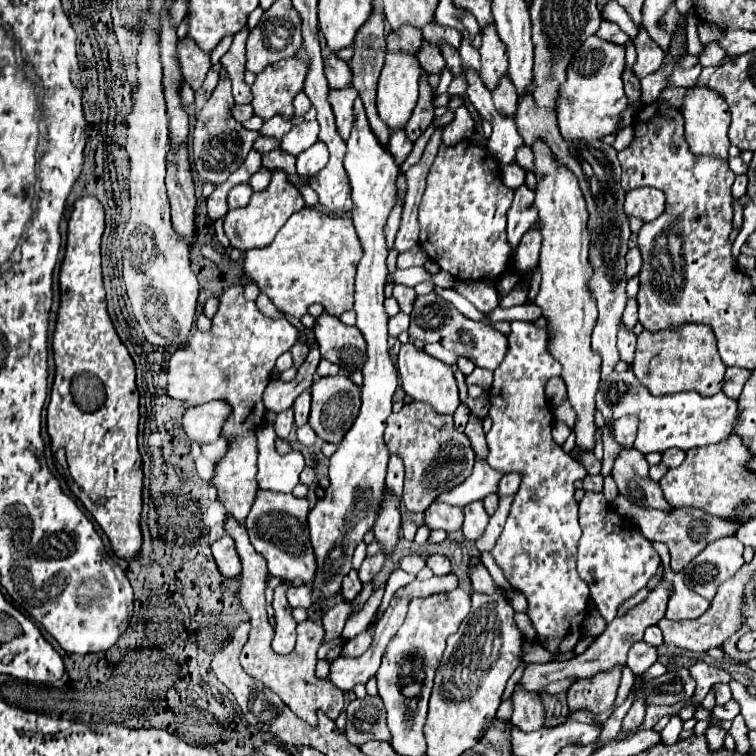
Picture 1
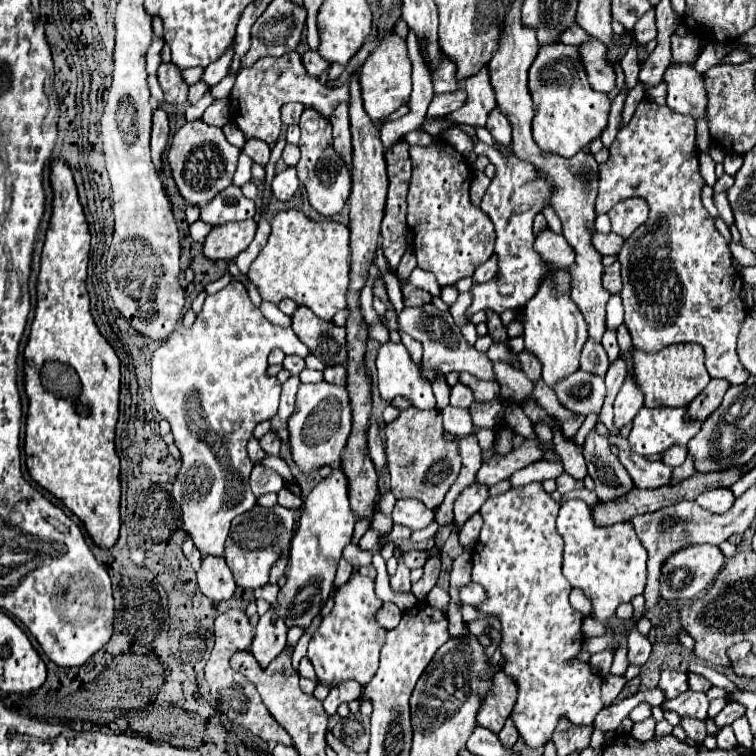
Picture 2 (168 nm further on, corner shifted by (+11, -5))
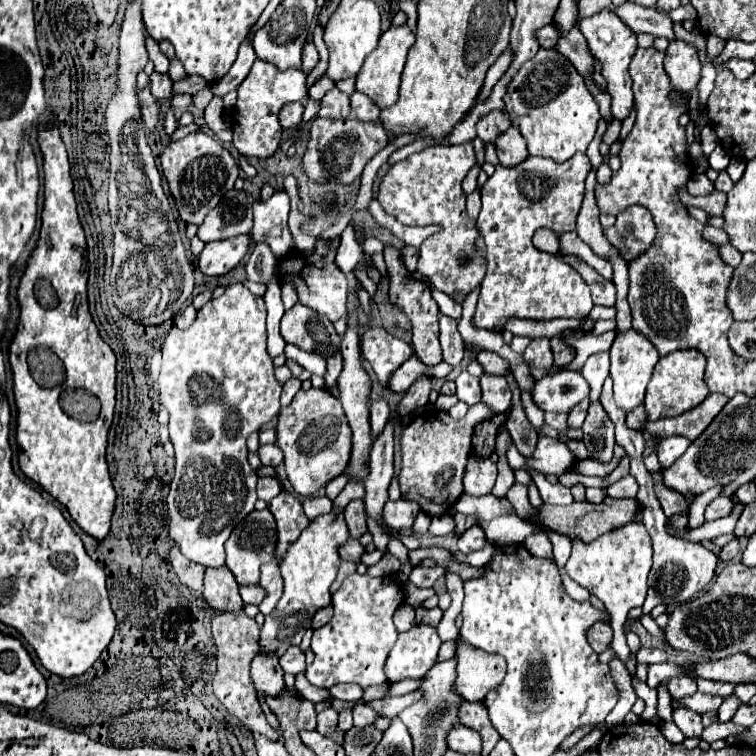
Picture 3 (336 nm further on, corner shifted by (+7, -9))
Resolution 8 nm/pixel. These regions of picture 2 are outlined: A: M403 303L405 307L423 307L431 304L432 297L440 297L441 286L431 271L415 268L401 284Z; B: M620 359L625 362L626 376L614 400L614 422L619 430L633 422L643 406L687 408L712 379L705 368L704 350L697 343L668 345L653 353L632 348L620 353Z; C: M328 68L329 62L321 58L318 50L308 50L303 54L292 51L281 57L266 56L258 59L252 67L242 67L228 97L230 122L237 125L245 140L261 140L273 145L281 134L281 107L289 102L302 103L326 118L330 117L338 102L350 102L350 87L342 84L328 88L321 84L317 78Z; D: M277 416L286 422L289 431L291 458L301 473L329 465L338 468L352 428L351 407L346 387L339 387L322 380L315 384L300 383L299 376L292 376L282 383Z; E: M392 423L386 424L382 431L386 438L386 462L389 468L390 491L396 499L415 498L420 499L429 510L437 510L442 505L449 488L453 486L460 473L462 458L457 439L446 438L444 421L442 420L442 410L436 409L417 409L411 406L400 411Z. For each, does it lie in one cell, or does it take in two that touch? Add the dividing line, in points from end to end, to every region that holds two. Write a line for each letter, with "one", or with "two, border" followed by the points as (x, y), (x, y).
A: two, border (407, 280), (414, 286), (425, 289), (432, 296)
B: two, border (634, 350), (632, 353), (633, 378), (643, 393), (644, 405)
C: two, border (301, 54), (300, 61), (302, 65), (316, 78)
D: two, border (300, 383), (296, 390), (293, 409), (286, 422)
E: one

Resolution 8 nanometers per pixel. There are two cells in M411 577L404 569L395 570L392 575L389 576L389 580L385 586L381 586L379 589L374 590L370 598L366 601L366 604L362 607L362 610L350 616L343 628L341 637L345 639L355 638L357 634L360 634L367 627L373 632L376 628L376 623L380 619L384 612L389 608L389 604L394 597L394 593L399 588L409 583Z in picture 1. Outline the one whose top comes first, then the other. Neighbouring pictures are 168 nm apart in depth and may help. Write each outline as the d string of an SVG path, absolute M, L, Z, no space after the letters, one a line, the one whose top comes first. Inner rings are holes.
M404 569L395 570L392 575L389 576L389 580L385 585L384 596L382 598L382 602L379 608L376 610L376 614L374 614L374 618L370 625L370 630L373 632L376 628L376 623L378 623L378 619L380 619L384 612L389 608L389 604L394 597L394 593L397 592L399 588L405 586L409 583L411 577L408 573L405 572Z
M385 586L374 590L370 598L366 601L366 604L362 607L362 610L358 614L350 616L348 621L346 621L341 637L350 640L351 638L355 638L357 634L360 634L367 627L370 627L374 614L376 614L376 610L382 602L384 590Z

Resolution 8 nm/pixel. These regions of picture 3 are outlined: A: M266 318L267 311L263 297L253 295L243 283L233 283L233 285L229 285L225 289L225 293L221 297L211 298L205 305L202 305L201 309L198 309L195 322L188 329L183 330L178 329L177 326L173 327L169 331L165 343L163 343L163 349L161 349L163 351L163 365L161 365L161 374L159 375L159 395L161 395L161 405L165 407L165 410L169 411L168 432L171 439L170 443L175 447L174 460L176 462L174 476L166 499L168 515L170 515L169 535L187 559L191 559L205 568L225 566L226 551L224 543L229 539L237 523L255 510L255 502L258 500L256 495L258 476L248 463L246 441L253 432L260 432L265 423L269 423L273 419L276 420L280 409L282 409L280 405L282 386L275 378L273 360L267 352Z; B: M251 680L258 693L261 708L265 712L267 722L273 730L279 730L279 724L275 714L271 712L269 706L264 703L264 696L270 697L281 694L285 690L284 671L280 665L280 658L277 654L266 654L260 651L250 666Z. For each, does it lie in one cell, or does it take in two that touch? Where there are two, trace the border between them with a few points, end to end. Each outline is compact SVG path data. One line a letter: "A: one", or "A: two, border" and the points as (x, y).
A: one
B: one

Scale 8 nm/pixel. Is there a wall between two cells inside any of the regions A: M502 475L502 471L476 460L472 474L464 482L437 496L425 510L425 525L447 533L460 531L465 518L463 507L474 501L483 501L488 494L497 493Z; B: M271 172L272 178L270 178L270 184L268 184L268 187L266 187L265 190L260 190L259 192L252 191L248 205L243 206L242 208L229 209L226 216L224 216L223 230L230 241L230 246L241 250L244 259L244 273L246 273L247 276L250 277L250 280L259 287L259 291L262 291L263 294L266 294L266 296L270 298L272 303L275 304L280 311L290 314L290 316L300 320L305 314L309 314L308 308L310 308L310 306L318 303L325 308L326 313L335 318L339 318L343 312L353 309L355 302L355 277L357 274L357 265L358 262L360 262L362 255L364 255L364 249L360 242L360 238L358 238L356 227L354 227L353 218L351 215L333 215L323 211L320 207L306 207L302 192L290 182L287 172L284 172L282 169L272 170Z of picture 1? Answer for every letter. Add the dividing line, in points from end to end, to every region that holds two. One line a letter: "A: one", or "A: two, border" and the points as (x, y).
A: two, border (433, 503), (444, 502), (449, 505), (462, 507)
B: two, border (305, 207), (296, 211), (279, 228), (268, 245), (247, 249), (242, 253)

